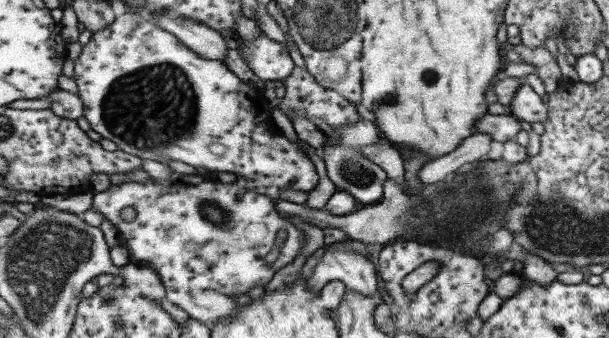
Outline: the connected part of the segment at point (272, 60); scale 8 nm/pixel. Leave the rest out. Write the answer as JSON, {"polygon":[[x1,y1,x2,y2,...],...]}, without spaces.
{"polygon":[[263,32,256,40,241,41,238,48,245,61,262,80,285,80,294,72,295,61,284,43]]}

